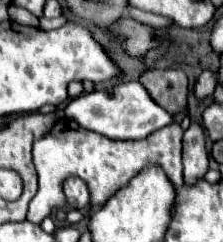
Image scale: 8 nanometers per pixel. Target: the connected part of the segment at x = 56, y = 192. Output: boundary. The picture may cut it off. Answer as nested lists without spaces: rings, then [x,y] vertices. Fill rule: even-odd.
[[[183,109],[179,115],[173,115],[173,123],[167,127],[161,127],[159,131],[153,131],[145,139],[137,141],[119,141],[119,139],[109,139],[105,135],[99,135],[95,131],[87,131],[79,127],[73,119],[59,119],[47,135],[37,139],[33,143],[33,163],[35,171],[39,177],[39,189],[37,195],[31,199],[29,209],[27,209],[27,221],[39,225],[45,217],[48,217],[56,208],[63,208],[68,204],[63,193],[63,181],[69,175],[81,177],[91,195],[91,207],[101,207],[107,197],[111,197],[117,189],[125,187],[129,179],[133,179],[137,173],[141,173],[149,165],[157,165],[163,169],[167,179],[171,179],[173,187],[177,189],[183,185],[183,167],[181,167],[181,121],[187,117],[187,109]]]

